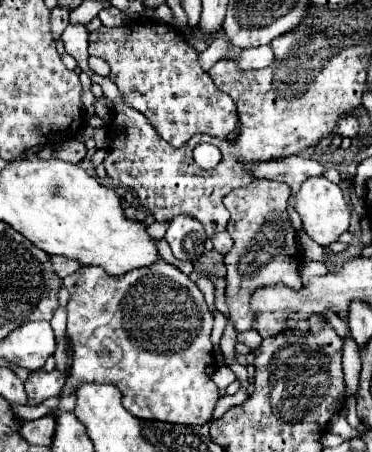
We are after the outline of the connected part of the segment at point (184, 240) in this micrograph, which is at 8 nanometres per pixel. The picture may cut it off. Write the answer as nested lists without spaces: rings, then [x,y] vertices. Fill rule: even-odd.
[[[179,214],[169,222],[165,240],[169,242],[175,258],[195,262],[205,252],[203,244],[207,240],[207,234],[203,224],[197,218]]]

